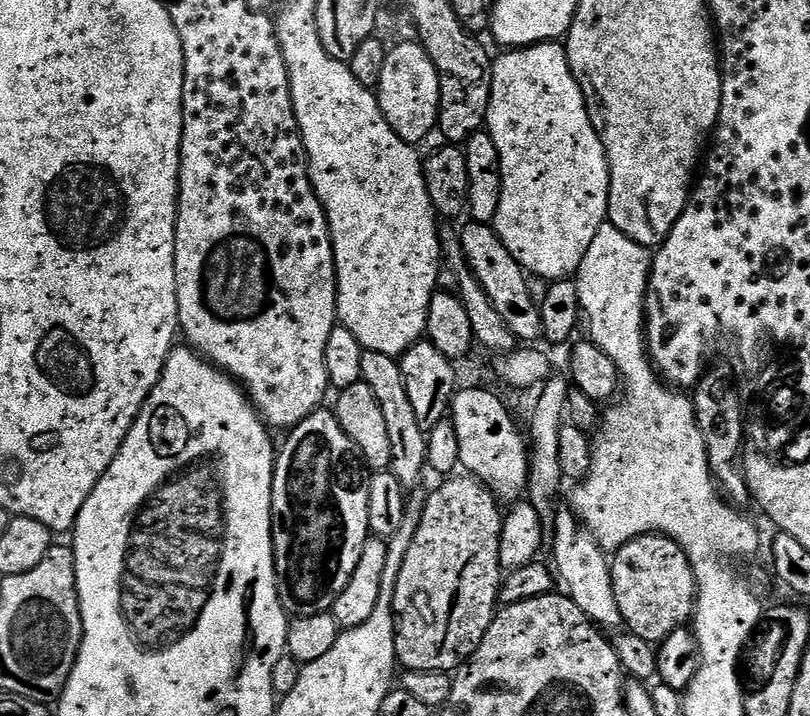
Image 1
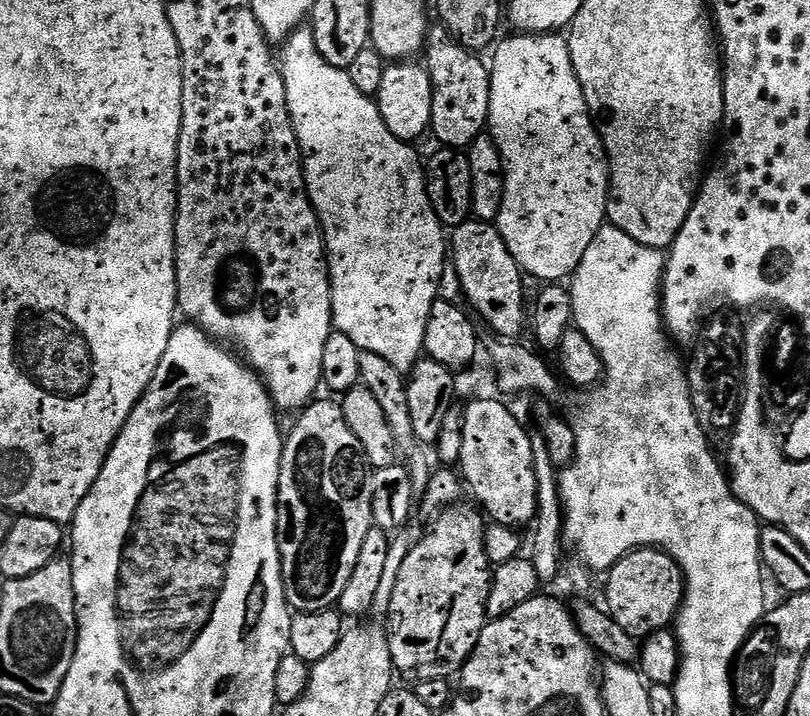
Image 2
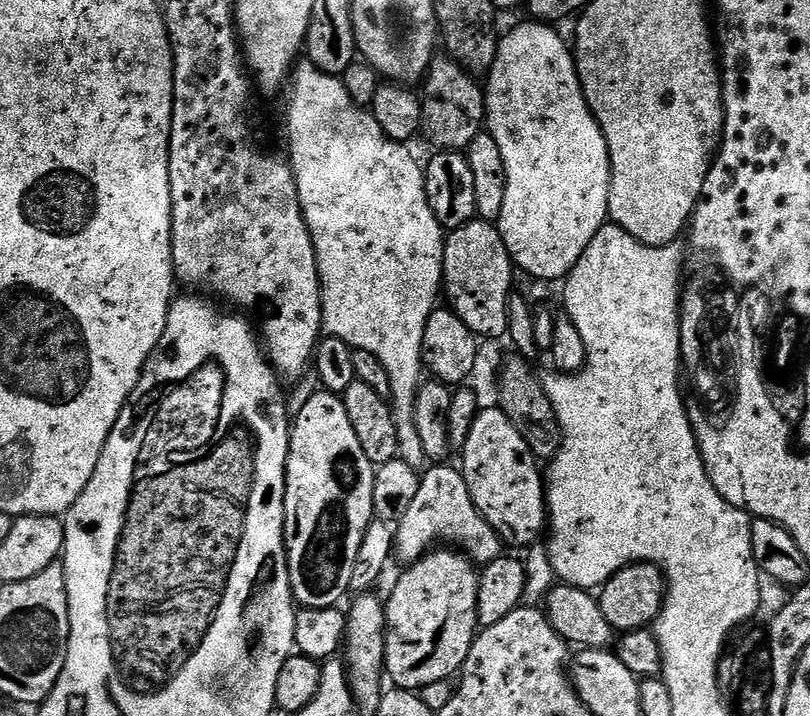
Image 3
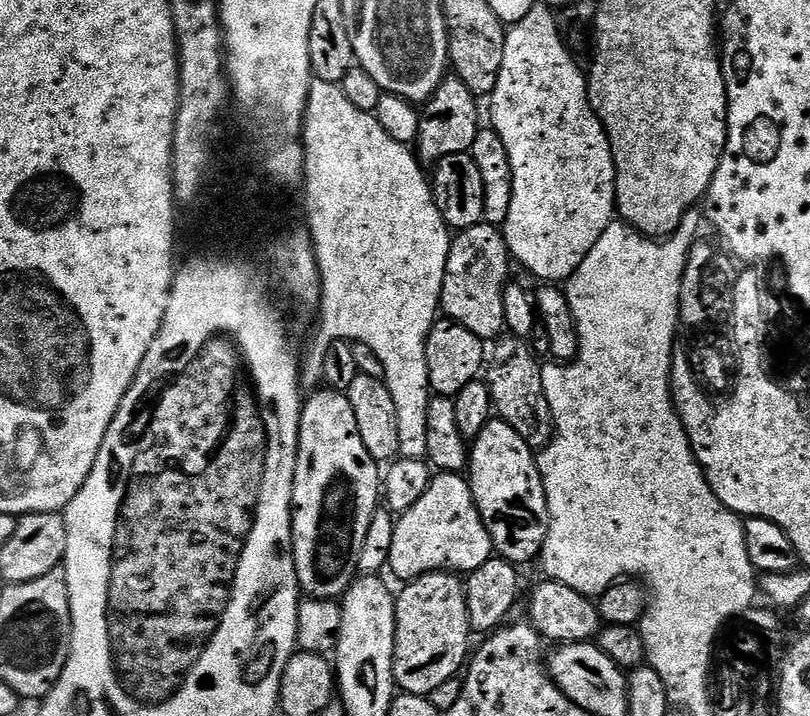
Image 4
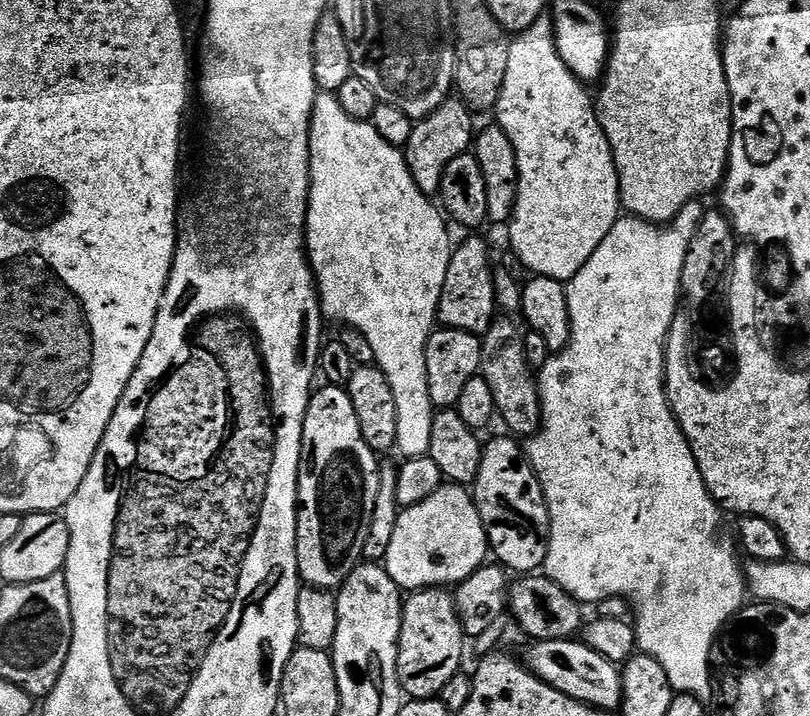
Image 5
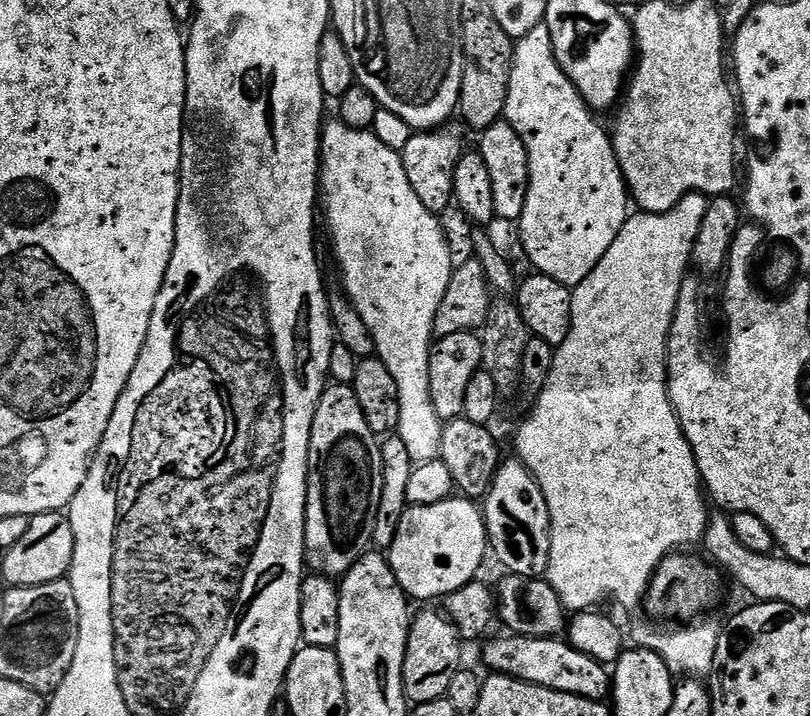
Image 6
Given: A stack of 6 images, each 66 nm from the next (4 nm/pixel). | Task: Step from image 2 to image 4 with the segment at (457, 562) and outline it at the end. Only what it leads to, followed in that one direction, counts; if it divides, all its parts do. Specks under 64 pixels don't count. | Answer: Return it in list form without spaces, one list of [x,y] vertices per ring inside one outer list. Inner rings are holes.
[[[447,570],[431,572],[416,580],[407,581],[399,589],[395,599],[396,645],[393,672],[396,675],[397,689],[409,696],[431,697],[438,686],[453,683],[461,675],[470,656],[465,581]]]

